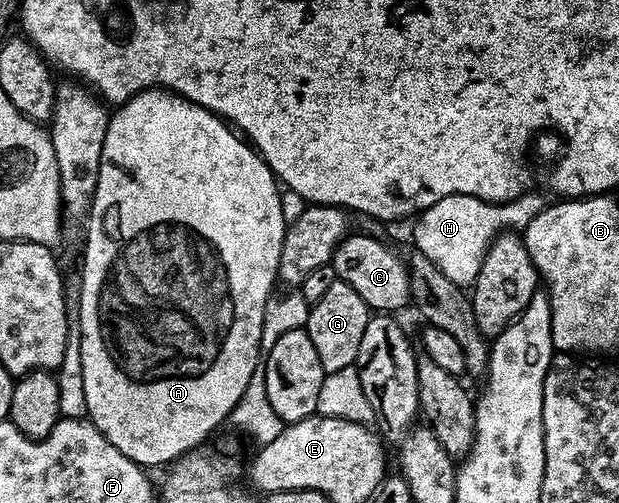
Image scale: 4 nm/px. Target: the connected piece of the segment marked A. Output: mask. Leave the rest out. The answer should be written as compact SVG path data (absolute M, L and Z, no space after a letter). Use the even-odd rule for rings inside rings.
M143 89L109 116L106 143L102 143L98 187L92 196L92 209L86 222L88 238L84 241L78 318L82 363L78 366L78 373L80 385L84 388L84 405L88 408L87 420L136 465L164 467L177 461L182 454L205 444L208 436L223 421L225 424L231 418L232 409L238 399L242 399L242 391L246 391L246 383L250 383L254 371L261 364L260 340L264 312L274 293L272 284L275 286L278 281L276 272L286 228L280 202L281 192L271 167L247 140L237 136L215 113L178 93L167 89Z

